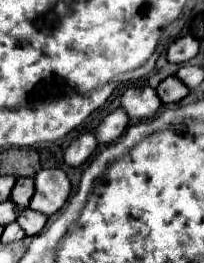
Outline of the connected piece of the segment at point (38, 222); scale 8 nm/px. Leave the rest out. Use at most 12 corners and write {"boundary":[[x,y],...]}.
{"boundary":[[32,209],[18,215],[26,235],[38,235],[46,225],[46,215]]}

